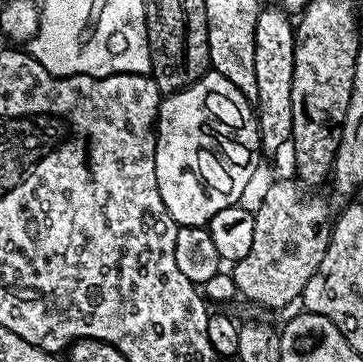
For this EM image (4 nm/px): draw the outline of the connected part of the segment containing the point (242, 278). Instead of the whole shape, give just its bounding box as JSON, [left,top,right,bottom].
[231,178,330,310]

